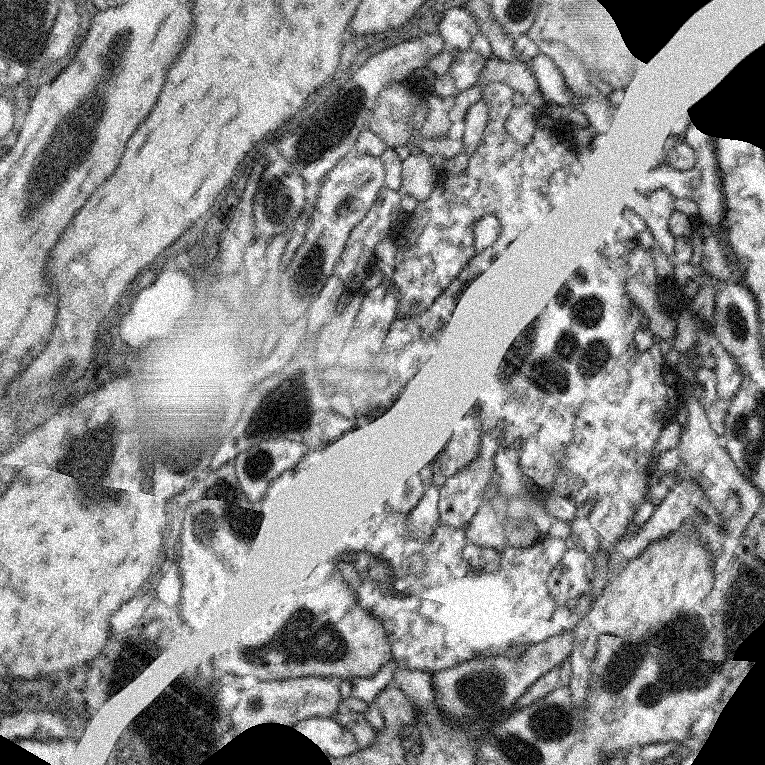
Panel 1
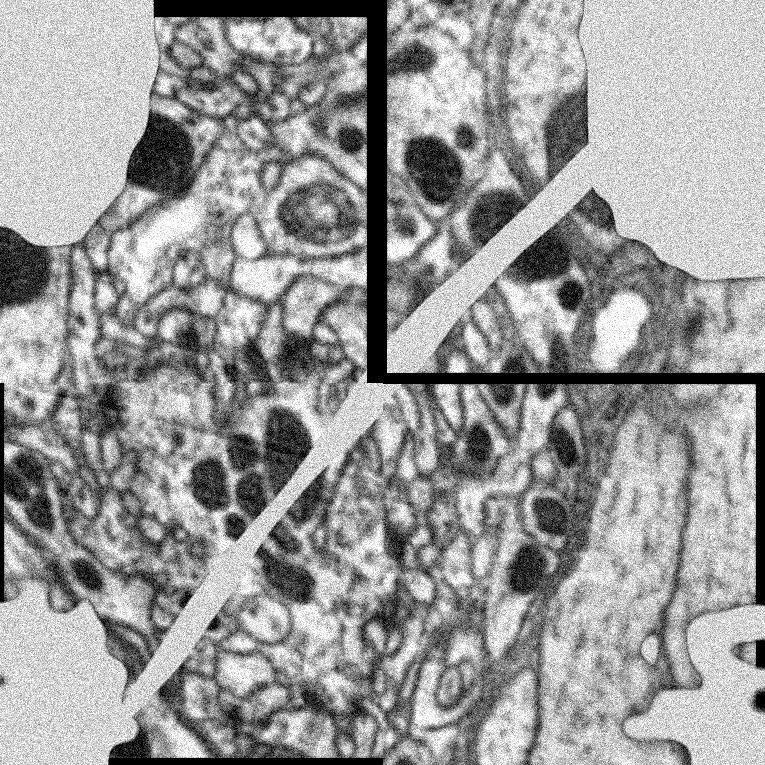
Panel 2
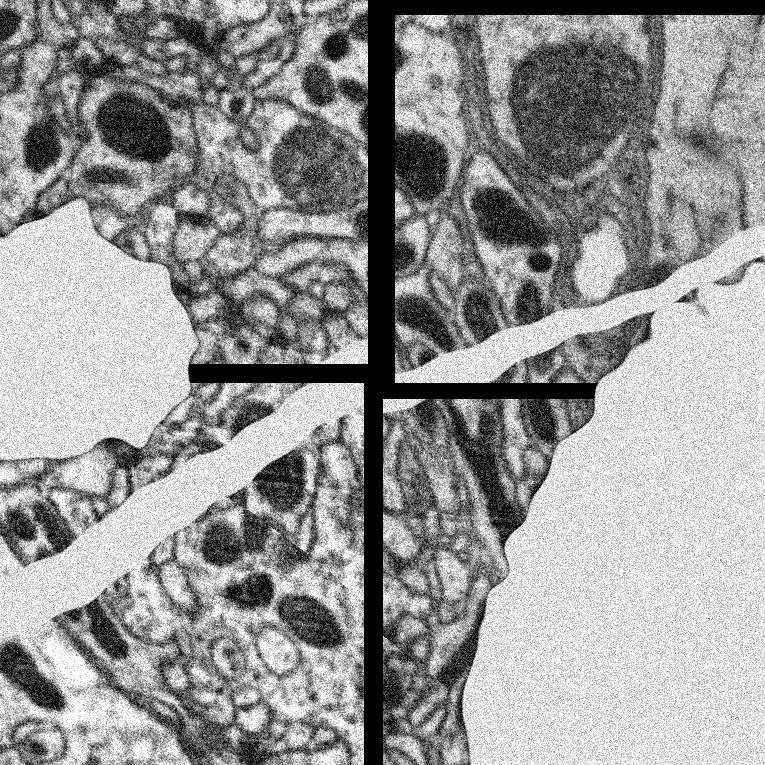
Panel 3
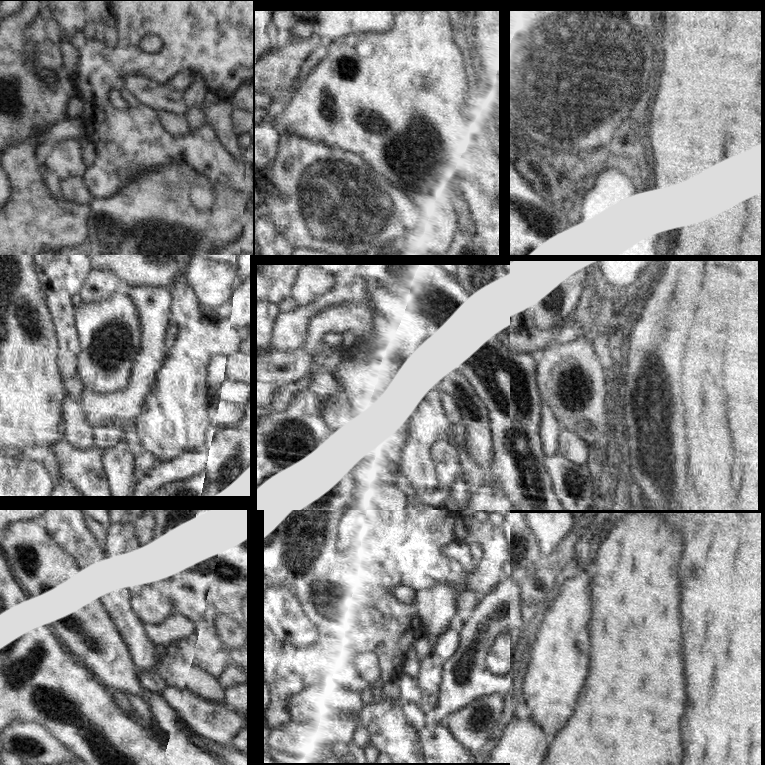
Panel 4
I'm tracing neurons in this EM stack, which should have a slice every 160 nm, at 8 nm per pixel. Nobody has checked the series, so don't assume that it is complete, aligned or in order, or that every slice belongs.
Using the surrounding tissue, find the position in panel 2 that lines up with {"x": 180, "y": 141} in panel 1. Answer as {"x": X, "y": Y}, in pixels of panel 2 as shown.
{"x": 645, "y": 530}

